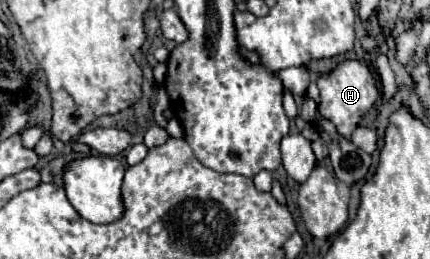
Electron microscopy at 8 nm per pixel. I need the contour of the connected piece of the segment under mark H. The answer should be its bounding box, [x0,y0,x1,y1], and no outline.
[317,60,379,138]

